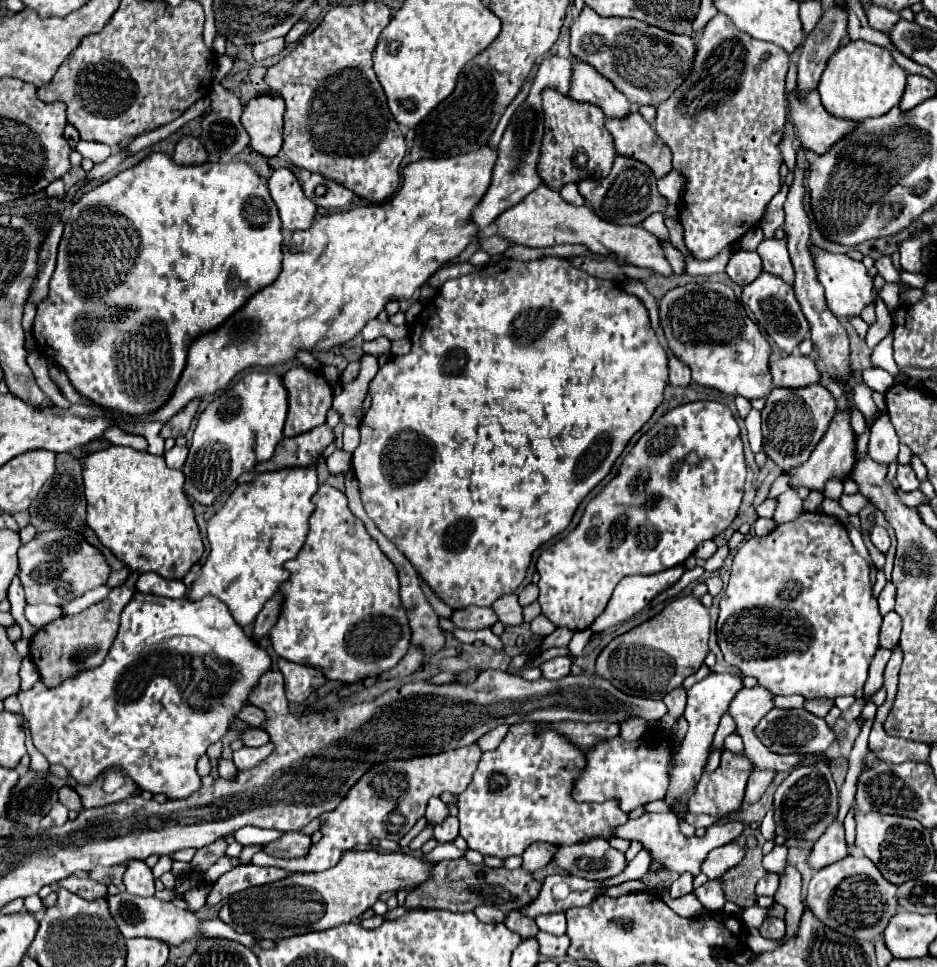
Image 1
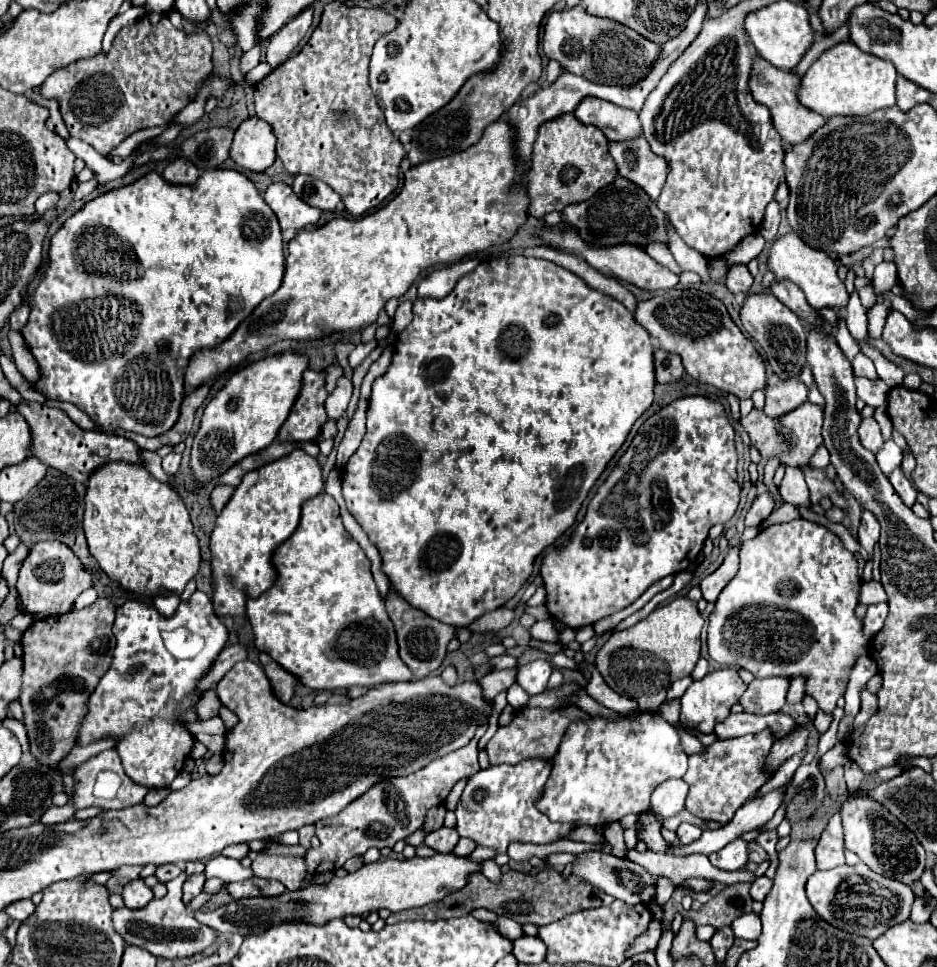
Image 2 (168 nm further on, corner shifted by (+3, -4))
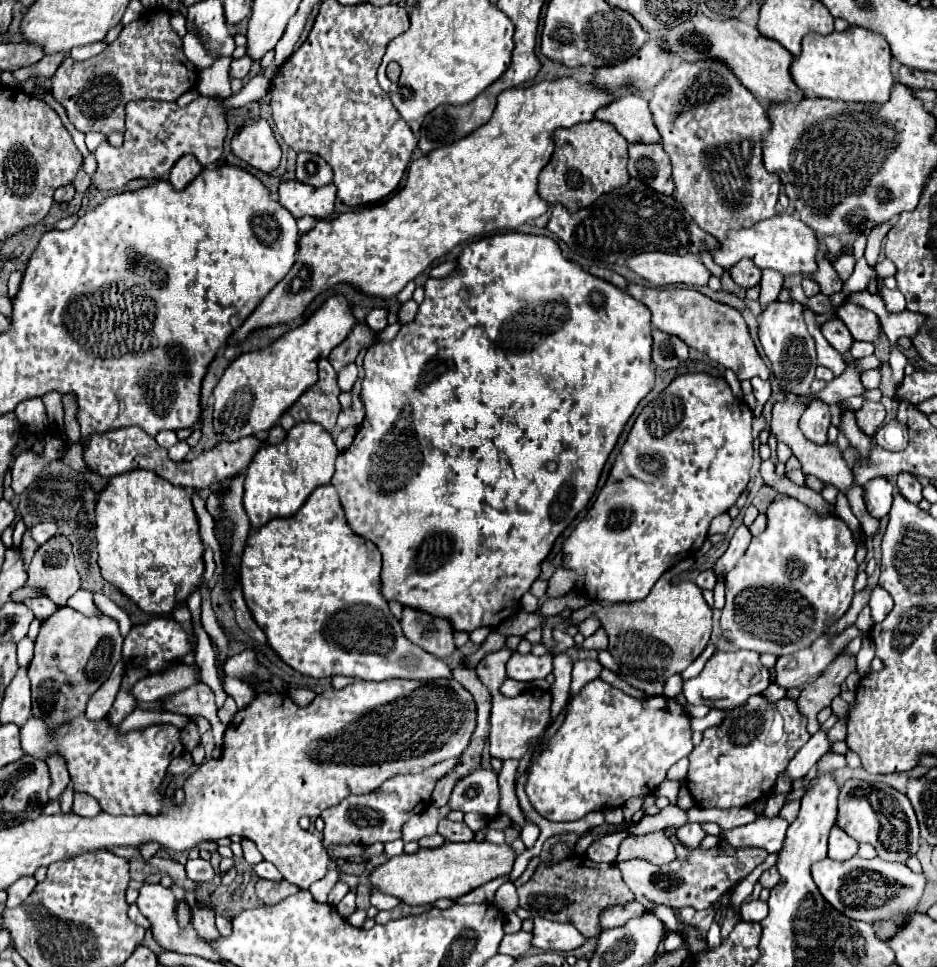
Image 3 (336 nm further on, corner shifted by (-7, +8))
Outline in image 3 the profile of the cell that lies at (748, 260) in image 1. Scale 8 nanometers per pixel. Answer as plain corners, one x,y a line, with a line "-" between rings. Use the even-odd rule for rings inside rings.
740,260
736,266
730,268
730,274
734,282
744,288
752,288
760,282
760,268
756,268
752,260

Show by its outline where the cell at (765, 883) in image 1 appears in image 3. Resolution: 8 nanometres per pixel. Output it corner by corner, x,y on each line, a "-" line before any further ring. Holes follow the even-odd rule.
772,866
772,868
768,868
766,872
762,872
762,876
760,876
760,880
758,880
764,888
774,888
778,882
780,882
780,874
778,874
778,870

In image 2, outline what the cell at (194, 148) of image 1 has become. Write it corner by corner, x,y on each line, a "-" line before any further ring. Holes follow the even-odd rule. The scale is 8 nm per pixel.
186,158
172,160
162,172
162,178
168,184
194,184
198,180
198,176
200,176
198,168
194,164
190,164
190,160
186,160

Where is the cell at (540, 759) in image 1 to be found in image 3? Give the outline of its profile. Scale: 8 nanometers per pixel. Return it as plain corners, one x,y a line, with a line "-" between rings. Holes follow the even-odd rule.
480,768
462,778
450,796
450,808
460,812
478,812
494,820
500,816
500,786
498,772

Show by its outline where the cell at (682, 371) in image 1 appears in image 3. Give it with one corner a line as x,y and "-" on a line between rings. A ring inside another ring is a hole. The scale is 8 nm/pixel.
658,328
652,332
654,346
652,346
652,362
664,370
676,368
680,362
688,360
688,346
672,334
666,334

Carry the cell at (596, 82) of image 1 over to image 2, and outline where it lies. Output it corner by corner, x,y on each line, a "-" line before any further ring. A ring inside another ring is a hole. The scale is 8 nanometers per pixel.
584,100
574,110
574,116
582,124
592,124
600,128
610,142
636,140
638,136
642,136
642,124
638,114
616,104
608,104
606,100

